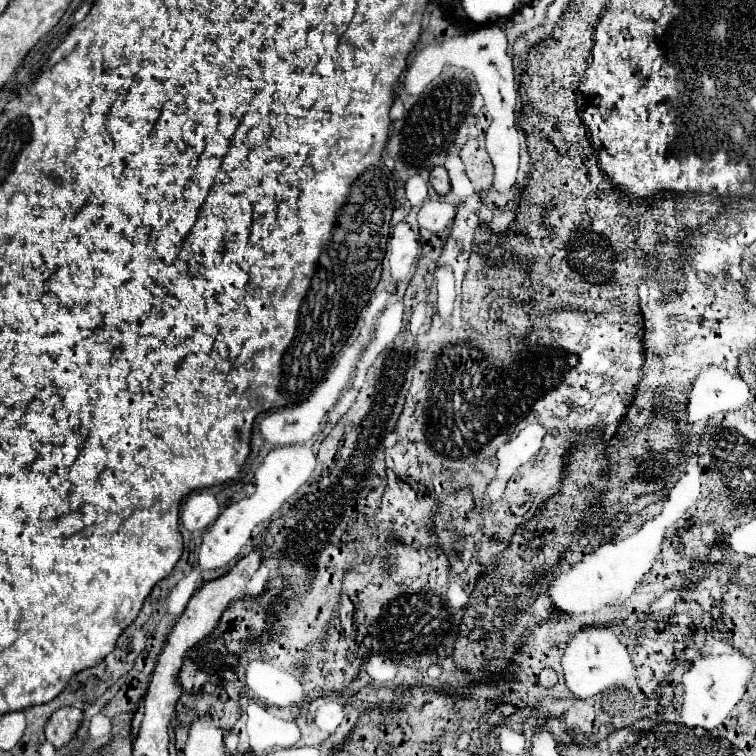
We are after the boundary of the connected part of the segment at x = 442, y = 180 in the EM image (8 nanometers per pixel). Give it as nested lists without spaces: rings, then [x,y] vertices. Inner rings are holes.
[[[435,166],[435,168],[429,172],[429,180],[431,180],[431,186],[433,186],[439,194],[447,194],[449,188],[451,188],[447,170],[445,170],[443,166]]]

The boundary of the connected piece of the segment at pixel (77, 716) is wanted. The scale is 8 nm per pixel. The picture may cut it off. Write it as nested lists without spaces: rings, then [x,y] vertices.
[[[65,706],[55,710],[47,724],[45,724],[45,738],[55,746],[61,748],[65,746],[77,732],[81,722],[81,710],[75,706]]]

